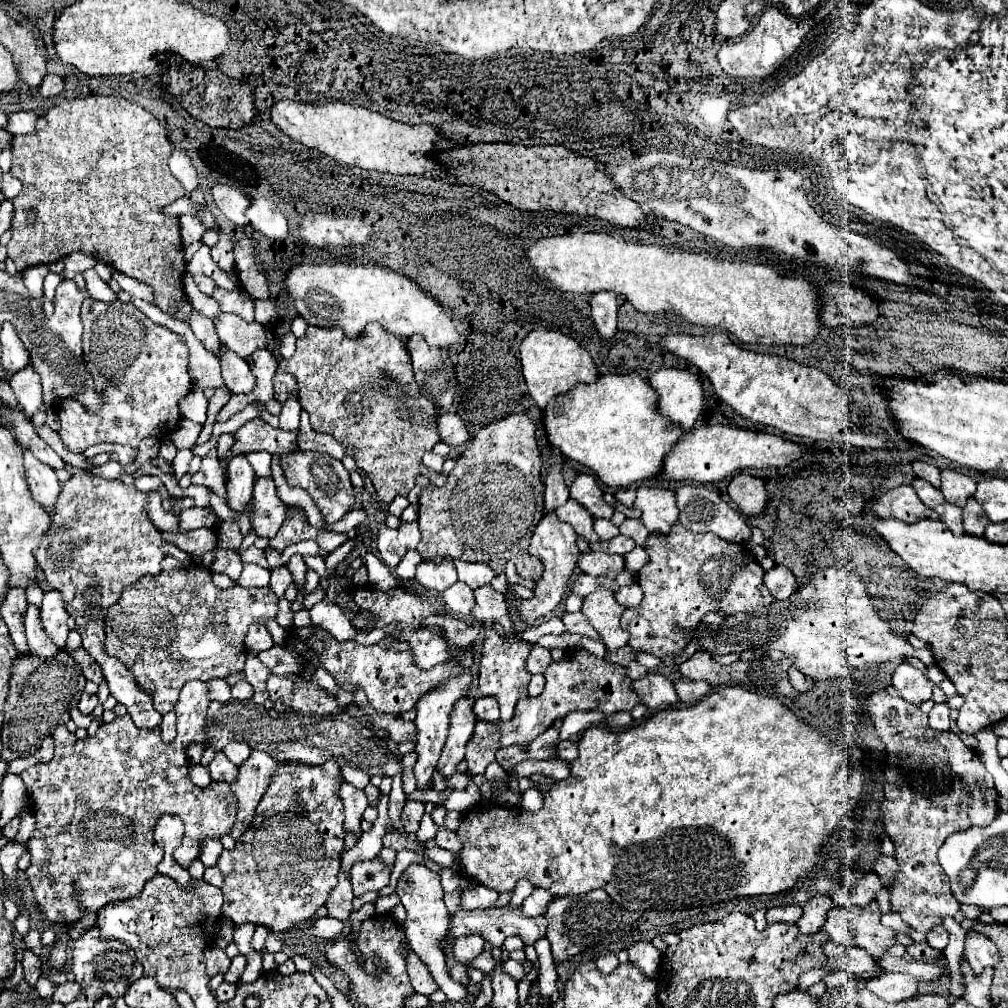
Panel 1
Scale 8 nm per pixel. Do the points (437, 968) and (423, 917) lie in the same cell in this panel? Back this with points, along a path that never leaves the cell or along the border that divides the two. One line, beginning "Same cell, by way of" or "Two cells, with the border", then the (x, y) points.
Same cell, by way of (428, 943)

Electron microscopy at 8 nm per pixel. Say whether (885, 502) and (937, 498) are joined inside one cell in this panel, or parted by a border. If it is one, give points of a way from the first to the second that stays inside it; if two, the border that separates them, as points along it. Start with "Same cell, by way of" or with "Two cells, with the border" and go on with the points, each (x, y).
Two cells, with the border (911, 484), (920, 501), (926, 507), (934, 510)

